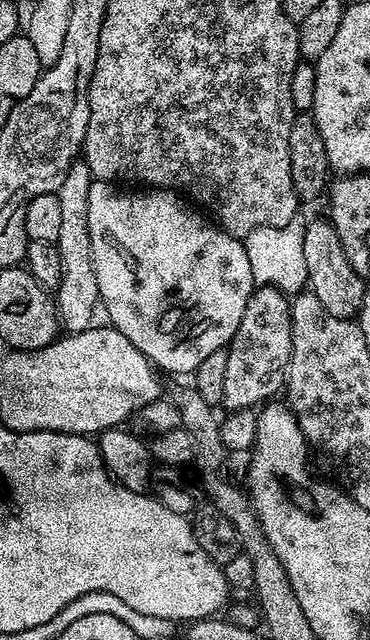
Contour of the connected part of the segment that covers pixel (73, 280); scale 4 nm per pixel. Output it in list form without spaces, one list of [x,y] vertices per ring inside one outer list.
[[[82,159],[72,162],[62,187],[56,189],[55,195],[61,208],[61,229],[54,244],[62,259],[62,279],[54,293],[57,320],[68,333],[81,333],[91,328],[95,309],[99,306],[97,276],[94,275],[94,259],[90,251],[90,187],[93,183],[90,167]]]

